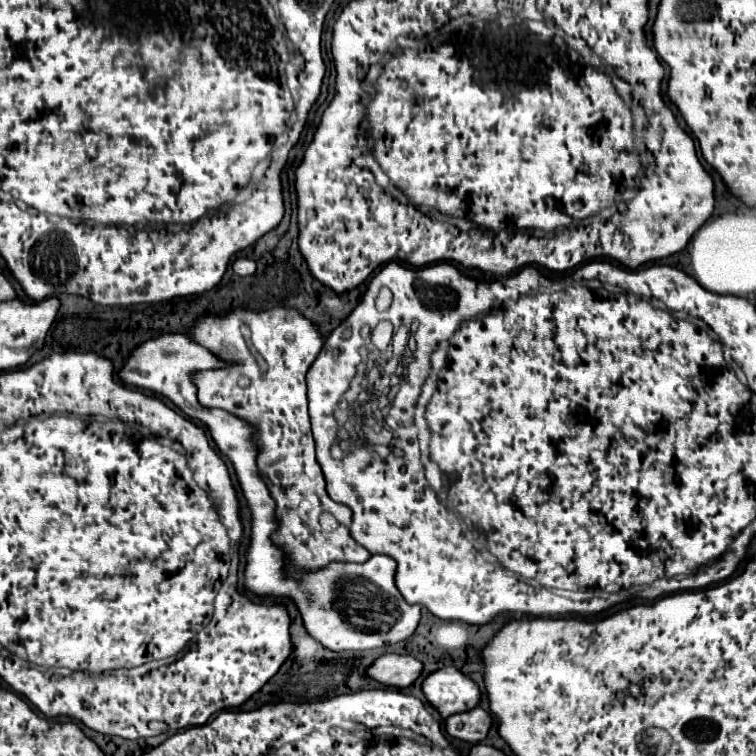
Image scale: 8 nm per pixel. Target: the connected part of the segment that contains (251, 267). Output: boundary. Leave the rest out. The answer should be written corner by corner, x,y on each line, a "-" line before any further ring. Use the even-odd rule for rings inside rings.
241,256
241,258
237,258
233,262
233,272
239,274
239,276
249,276
249,274
255,272
255,262
251,258
243,258

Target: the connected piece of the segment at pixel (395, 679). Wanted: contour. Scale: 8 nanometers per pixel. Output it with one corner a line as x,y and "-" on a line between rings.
383,654
371,666
365,668
365,674
379,684
393,688
407,688
419,678
421,670
423,670
421,662
415,660
413,656

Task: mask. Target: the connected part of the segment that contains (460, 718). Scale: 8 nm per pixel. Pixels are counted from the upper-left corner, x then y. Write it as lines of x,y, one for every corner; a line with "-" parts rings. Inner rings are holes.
479,706
471,708
467,712
457,712
455,716
445,718
445,732
451,738
471,742
471,744
481,742
487,736
489,726
491,726
491,718

